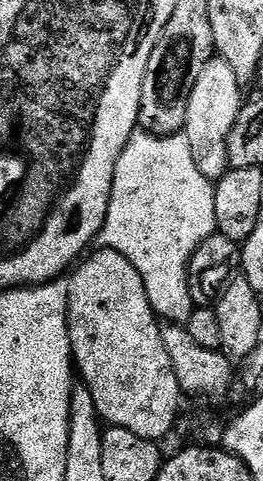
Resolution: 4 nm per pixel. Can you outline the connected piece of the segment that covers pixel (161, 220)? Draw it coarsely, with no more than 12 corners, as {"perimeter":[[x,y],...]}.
{"perimeter":[[186,134],[132,135],[97,243],[129,257],[170,324],[215,183]]}

